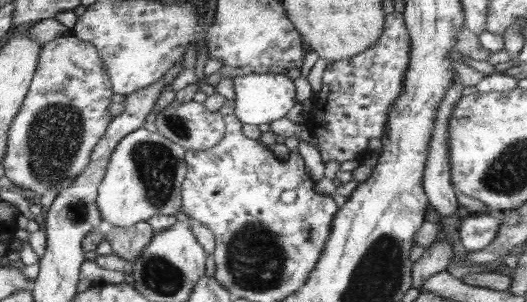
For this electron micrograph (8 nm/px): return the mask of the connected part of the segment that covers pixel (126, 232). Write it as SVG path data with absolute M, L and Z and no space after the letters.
M146 221L132 227L113 227L105 239L110 242L114 255L134 262L144 253L155 233L153 226Z

